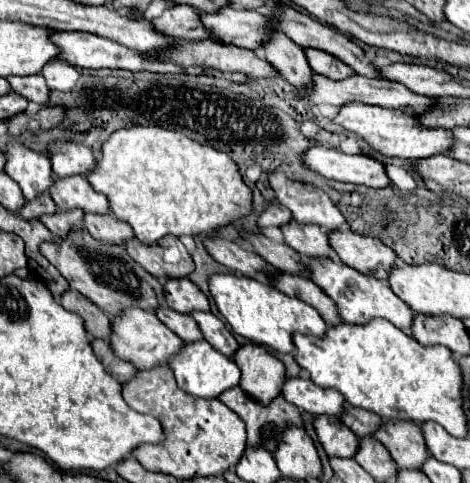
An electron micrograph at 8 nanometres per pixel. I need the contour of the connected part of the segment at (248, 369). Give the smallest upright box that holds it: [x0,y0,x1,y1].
[233,344,285,404]

